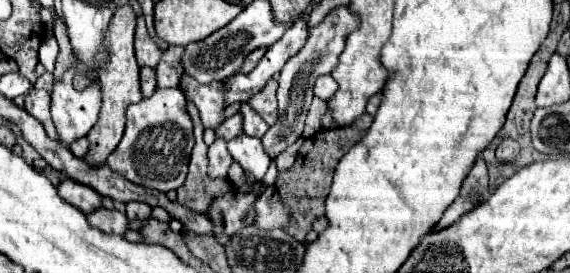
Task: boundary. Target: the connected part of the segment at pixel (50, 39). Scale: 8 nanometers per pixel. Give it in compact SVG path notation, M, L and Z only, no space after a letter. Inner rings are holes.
M47 36L47 38L43 40L41 48L39 48L39 62L47 68L47 72L53 72L57 52L59 52L59 48L57 48L57 40L55 40L55 36Z

